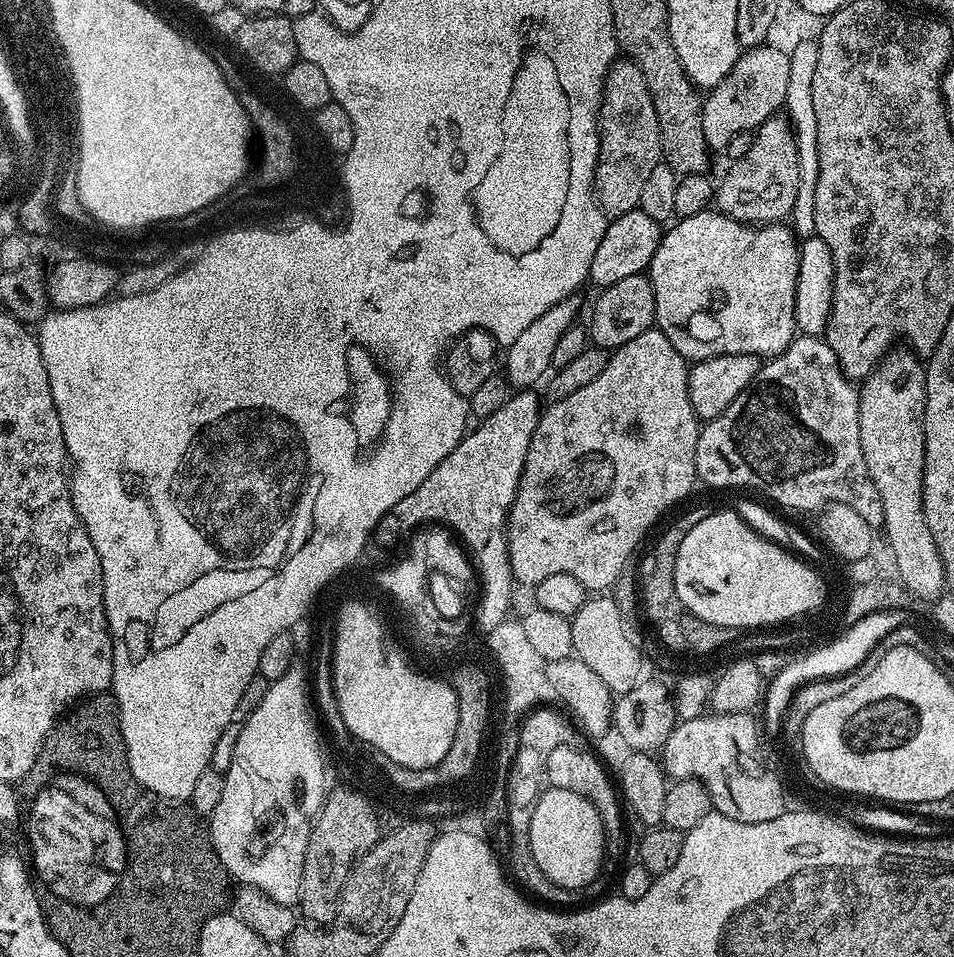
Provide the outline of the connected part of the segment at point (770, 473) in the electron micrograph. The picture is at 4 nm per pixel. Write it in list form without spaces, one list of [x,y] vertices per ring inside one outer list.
[[[797,335],[789,344],[787,350],[778,356],[773,356],[767,362],[761,363],[758,374],[730,406],[718,418],[707,421],[701,427],[698,446],[696,447],[696,474],[699,483],[709,484],[712,488],[757,488],[760,492],[765,492],[776,504],[781,504],[784,508],[793,508],[796,512],[812,512],[822,510],[828,504],[841,504],[851,506],[858,515],[866,518],[866,522],[873,530],[880,530],[884,527],[884,515],[882,514],[882,498],[878,498],[878,490],[874,487],[874,482],[870,478],[870,470],[866,470],[866,458],[862,458],[862,442],[858,434],[858,402],[860,394],[857,385],[849,380],[848,376],[840,368],[838,358],[834,350],[830,350],[827,340],[819,336]]]

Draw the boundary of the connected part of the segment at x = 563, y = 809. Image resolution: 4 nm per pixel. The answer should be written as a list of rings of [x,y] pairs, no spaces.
[[[546,790],[538,798],[530,821],[530,850],[551,882],[569,890],[587,889],[601,875],[600,867],[606,861],[604,827],[598,810],[574,790]]]

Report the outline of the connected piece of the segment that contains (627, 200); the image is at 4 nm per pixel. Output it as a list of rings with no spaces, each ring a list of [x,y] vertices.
[[[617,58],[608,65],[607,78],[602,84],[598,135],[600,149],[592,183],[596,203],[609,218],[635,212],[640,206],[642,186],[662,157],[658,114],[654,102],[650,102],[650,90],[646,90],[646,78],[633,60]]]

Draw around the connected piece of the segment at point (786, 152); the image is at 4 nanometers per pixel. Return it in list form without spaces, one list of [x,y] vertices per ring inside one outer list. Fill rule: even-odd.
[[[777,114],[762,122],[752,137],[750,150],[741,160],[731,165],[732,169],[721,178],[714,188],[714,204],[724,215],[741,220],[744,224],[779,224],[787,221],[792,214],[794,198],[798,198],[798,150],[796,138],[792,135],[792,125],[787,115]]]

